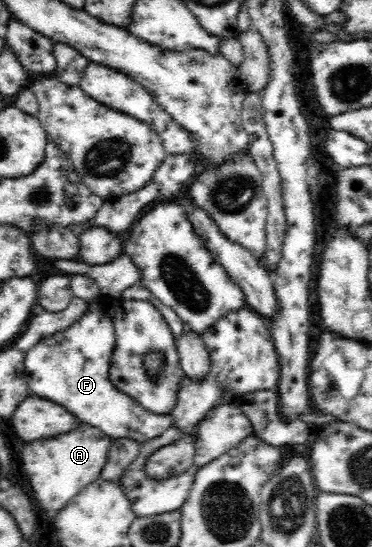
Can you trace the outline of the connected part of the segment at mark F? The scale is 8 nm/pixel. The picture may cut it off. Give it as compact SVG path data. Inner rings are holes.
M103 299L89 304L88 309L68 329L56 332L38 342L25 353L24 379L32 395L40 395L58 405L64 405L80 421L102 429L110 437L136 440L140 443L162 435L173 425L170 414L146 411L140 403L116 389L108 379L115 348L113 321L117 303Z

